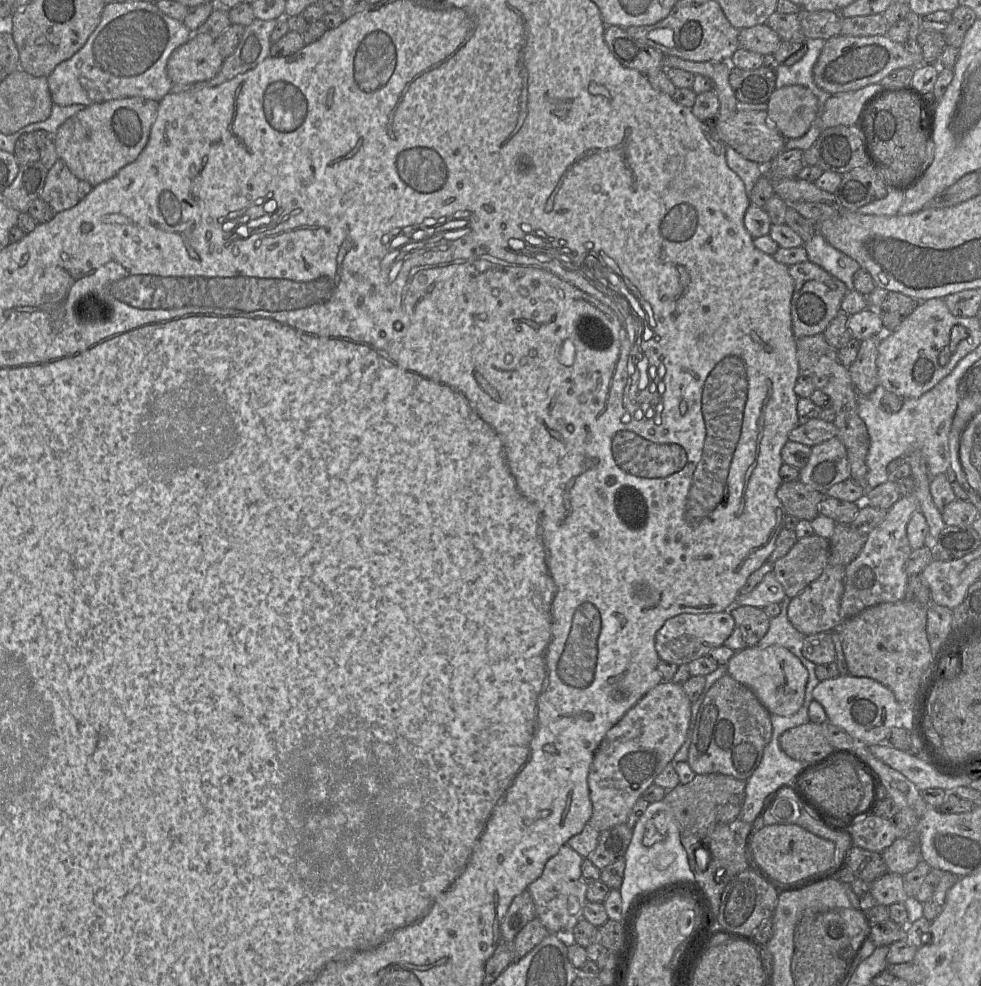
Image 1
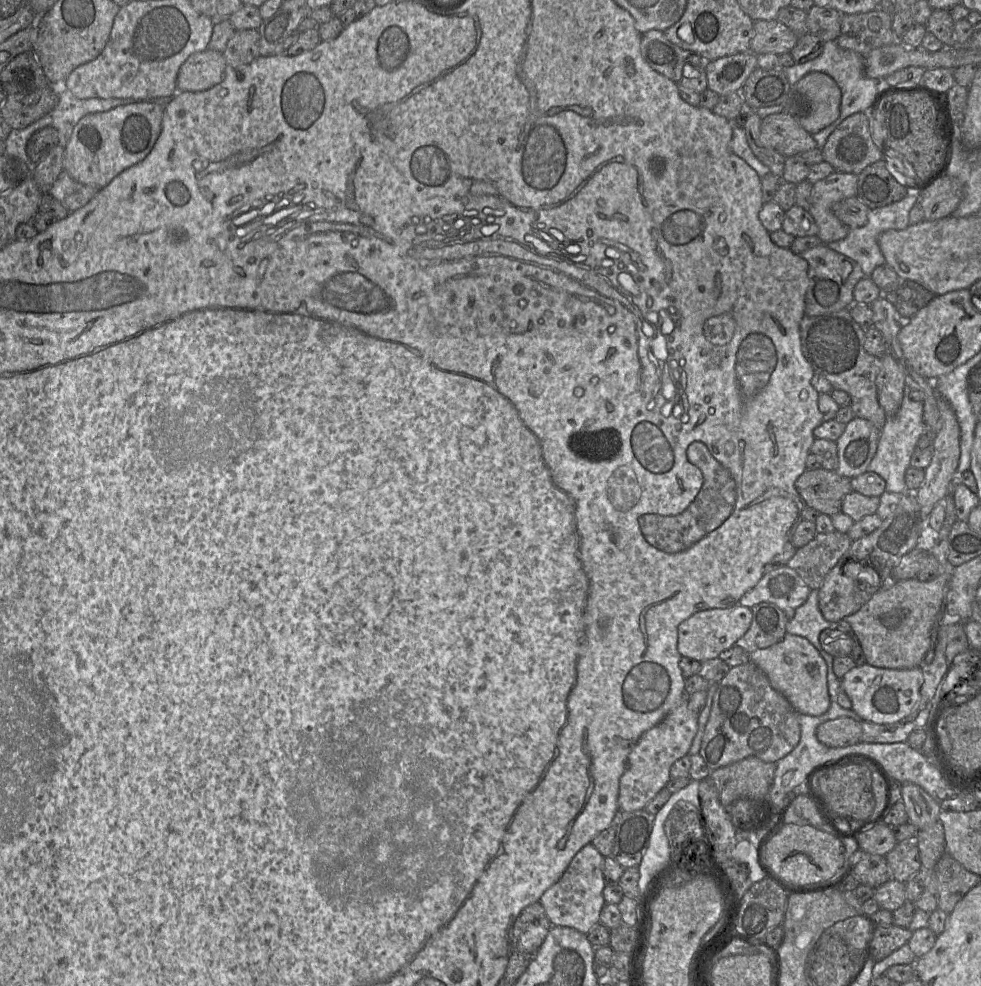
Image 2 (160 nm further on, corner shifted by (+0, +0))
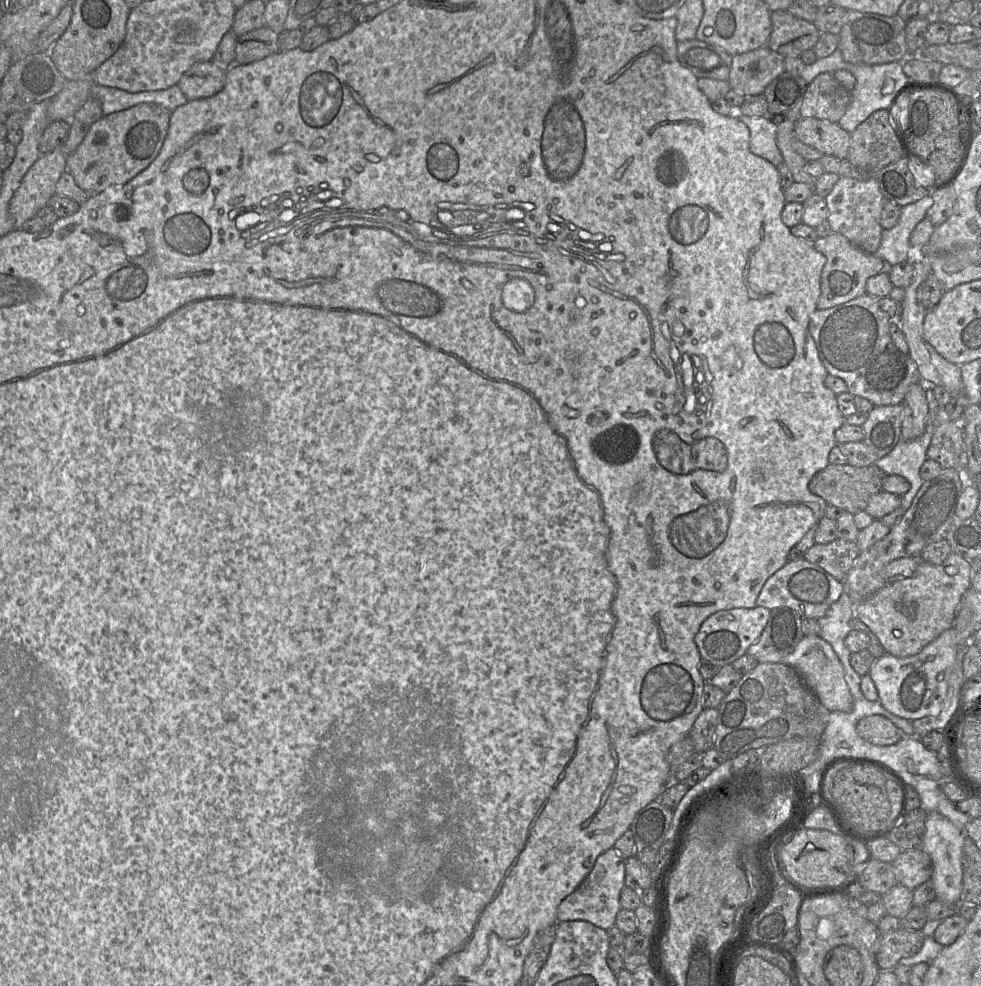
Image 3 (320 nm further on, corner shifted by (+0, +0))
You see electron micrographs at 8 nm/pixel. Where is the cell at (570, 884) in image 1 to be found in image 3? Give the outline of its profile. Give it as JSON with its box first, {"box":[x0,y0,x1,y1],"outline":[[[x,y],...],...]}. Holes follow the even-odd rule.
{"box":[557,848,625,930],"outline":[[[615,848],[600,854],[587,877],[570,895],[563,899],[557,909],[557,921],[583,920],[607,930],[615,924],[620,911],[620,893],[625,887],[625,858]]]}

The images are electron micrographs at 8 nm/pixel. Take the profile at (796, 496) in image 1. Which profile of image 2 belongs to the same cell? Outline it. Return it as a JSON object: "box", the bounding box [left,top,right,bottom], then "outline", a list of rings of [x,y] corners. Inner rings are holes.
{"box":[795,468,852,516],"outline":[[[822,468],[805,470],[795,488],[806,506],[829,516],[841,512],[843,498],[852,492],[851,478]]]}

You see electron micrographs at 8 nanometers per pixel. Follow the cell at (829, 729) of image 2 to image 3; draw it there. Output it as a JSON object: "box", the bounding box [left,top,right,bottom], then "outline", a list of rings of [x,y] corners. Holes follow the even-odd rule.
{"box":[856,715,906,745],"outline":[[[881,715],[861,718],[856,724],[856,732],[862,739],[875,745],[892,745],[906,736],[894,723]]]}

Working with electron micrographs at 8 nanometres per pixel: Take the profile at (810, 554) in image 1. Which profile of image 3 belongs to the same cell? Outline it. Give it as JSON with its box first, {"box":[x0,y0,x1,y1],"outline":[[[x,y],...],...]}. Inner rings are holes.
{"box":[802,538,859,581],"outline":[[[836,538],[826,544],[815,543],[802,558],[818,565],[835,579],[844,581],[859,552],[855,542]]]}

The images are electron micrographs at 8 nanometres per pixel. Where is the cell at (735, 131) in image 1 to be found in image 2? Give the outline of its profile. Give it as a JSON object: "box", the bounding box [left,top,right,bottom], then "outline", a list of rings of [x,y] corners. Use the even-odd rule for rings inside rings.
{"box":[759,113,817,157],"outline":[[[788,113],[772,114],[762,119],[759,140],[761,146],[785,157],[817,148],[813,136]]]}

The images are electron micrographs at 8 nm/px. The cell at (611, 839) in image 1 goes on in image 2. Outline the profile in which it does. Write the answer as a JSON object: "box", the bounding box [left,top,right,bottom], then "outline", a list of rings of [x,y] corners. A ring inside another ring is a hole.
{"box":[612,808,655,869],"outline":[[[644,808],[632,812],[619,812],[612,826],[615,843],[612,857],[625,869],[638,867],[649,844],[655,815]]]}

